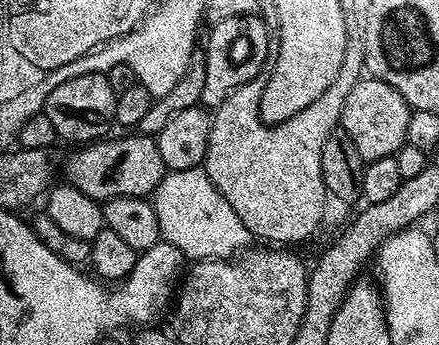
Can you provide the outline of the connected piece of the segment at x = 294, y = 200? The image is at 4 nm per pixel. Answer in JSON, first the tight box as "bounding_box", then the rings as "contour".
{"bounding_box":[203,32,365,244],"contour":[[[357,32],[347,40],[347,52],[343,56],[343,68],[339,68],[339,76],[303,112],[291,116],[291,120],[281,122],[278,126],[270,126],[260,118],[259,99],[261,97],[262,83],[254,80],[235,88],[223,100],[223,104],[216,107],[211,118],[211,125],[223,132],[209,132],[209,140],[221,142],[229,146],[229,154],[205,154],[205,156],[225,156],[225,160],[204,160],[203,172],[219,188],[223,200],[235,208],[235,216],[243,220],[250,235],[254,239],[266,238],[269,244],[289,244],[285,242],[305,242],[321,226],[321,217],[325,214],[325,198],[327,191],[323,184],[323,172],[321,161],[323,160],[323,144],[327,144],[327,136],[338,129],[343,104],[347,100],[347,92],[355,88],[355,84],[361,81],[365,70],[365,35]]]}

